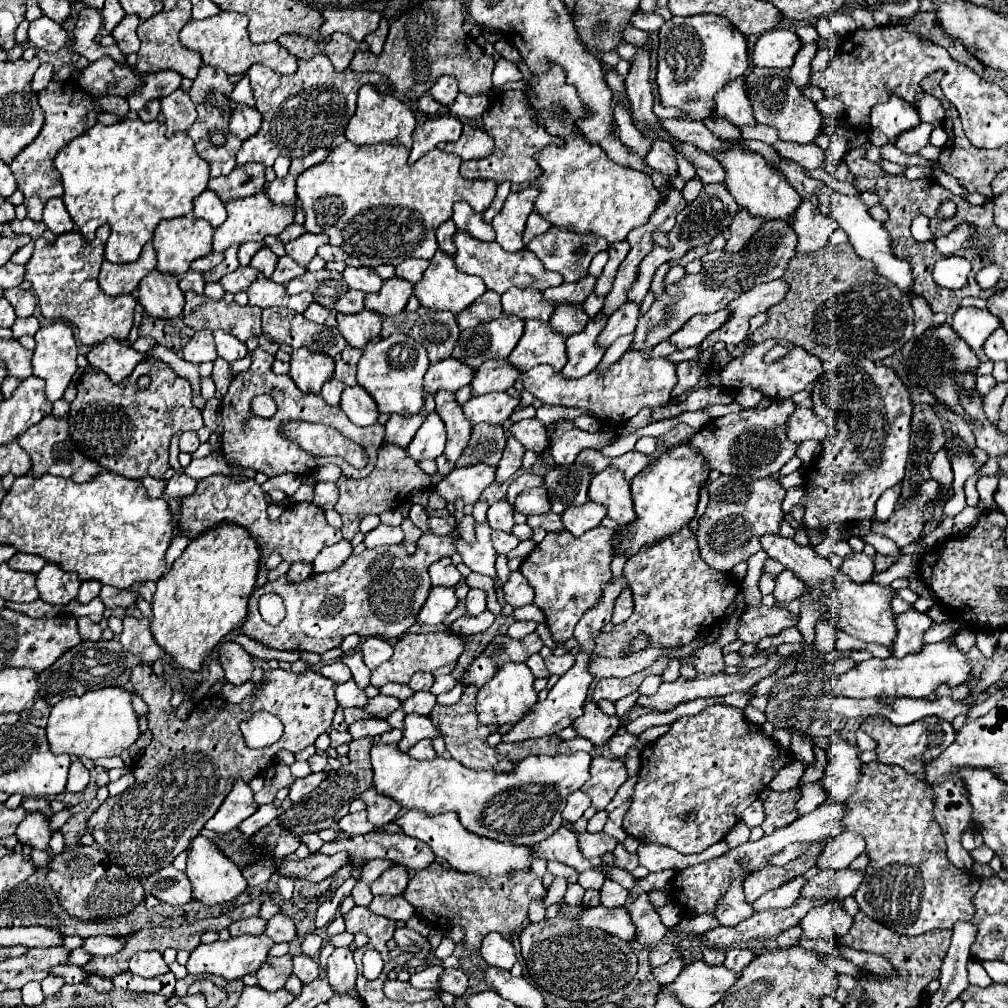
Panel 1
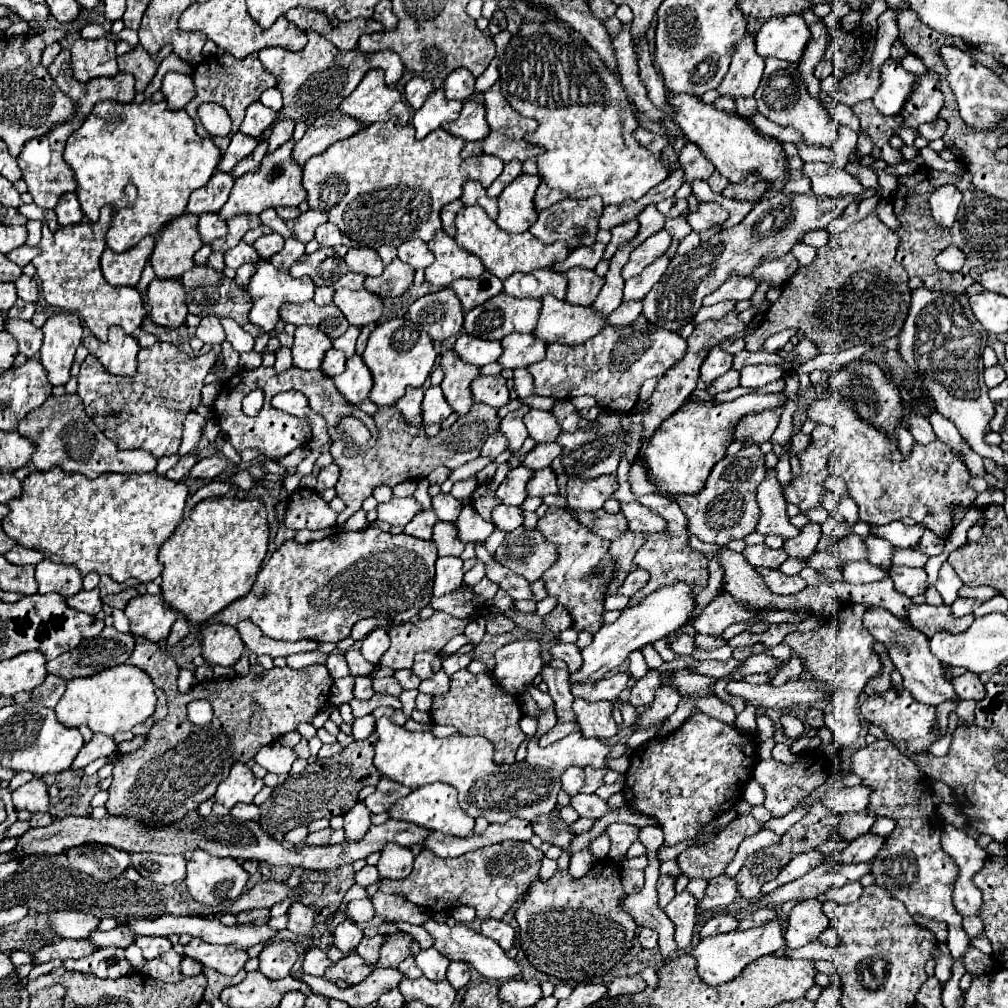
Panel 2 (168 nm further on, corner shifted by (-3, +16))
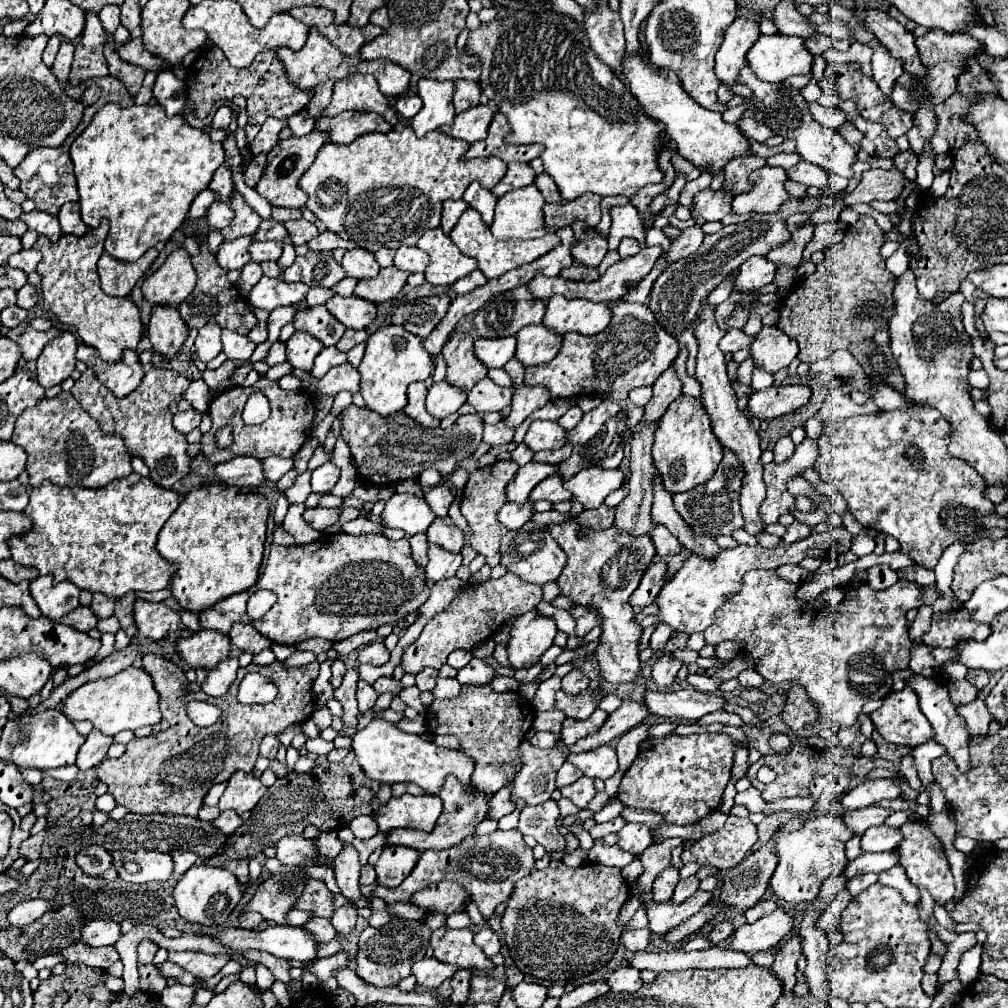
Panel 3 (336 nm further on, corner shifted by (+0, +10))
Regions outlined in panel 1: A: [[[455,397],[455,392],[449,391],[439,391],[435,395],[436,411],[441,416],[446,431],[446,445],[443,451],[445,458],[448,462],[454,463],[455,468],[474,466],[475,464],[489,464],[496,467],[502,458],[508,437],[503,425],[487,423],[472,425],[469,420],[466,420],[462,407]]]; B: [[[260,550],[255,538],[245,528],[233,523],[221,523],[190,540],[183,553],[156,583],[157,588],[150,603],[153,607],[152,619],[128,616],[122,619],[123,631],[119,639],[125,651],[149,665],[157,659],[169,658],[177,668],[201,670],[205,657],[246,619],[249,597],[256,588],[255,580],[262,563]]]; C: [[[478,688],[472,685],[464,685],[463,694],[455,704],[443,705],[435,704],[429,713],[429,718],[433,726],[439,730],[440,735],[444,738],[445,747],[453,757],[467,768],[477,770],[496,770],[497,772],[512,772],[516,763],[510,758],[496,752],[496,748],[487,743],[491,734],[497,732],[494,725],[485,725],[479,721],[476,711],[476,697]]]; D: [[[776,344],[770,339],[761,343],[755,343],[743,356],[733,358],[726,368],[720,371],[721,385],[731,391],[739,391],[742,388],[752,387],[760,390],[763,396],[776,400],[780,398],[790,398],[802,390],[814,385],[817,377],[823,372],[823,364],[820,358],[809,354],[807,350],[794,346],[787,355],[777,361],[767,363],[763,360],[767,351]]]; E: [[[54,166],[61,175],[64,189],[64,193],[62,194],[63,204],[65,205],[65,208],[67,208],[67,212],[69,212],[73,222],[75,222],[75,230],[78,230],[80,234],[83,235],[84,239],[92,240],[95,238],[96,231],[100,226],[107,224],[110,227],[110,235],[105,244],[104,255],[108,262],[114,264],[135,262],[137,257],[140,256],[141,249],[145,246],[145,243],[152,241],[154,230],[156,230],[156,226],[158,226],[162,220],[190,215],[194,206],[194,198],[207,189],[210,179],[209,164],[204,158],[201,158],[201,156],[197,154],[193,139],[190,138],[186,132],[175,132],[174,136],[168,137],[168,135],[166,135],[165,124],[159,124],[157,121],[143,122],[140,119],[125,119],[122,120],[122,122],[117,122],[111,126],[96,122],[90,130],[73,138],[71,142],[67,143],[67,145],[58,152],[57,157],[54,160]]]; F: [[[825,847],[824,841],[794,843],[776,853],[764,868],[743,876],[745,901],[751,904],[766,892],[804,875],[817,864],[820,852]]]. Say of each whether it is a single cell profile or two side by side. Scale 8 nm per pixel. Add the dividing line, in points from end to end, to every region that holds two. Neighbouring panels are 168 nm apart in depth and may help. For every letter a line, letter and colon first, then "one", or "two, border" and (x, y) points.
A: two, border (472, 425), (468, 441), (454, 462)
B: two, border (150, 620), (150, 632), (167, 657)
C: one
D: one
E: one
F: two, border (807, 844), (798, 856), (785, 864), (780, 866), (768, 865)

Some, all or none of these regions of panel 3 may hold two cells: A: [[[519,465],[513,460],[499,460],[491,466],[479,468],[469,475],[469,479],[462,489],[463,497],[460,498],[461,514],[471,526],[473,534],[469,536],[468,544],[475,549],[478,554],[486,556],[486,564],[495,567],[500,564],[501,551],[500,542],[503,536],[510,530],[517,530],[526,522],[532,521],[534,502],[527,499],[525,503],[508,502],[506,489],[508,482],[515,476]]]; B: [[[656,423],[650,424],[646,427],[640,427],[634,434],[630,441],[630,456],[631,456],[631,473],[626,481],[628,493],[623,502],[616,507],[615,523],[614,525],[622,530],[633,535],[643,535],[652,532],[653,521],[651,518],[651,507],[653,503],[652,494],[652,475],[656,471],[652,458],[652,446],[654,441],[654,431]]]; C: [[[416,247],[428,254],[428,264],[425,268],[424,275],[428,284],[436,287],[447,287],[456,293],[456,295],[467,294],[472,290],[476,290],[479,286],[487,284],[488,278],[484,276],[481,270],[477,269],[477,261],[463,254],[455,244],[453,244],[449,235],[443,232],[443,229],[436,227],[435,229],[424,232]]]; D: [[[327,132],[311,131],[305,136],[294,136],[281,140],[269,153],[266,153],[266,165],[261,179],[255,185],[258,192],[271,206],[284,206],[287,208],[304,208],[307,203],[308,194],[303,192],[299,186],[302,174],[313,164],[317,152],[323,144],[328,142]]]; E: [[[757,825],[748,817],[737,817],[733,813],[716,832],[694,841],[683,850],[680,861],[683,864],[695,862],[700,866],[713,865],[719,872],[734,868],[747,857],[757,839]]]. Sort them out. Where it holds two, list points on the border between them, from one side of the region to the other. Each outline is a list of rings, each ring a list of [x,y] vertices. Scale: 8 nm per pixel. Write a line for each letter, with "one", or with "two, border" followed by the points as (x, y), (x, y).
A: two, border (507, 501), (498, 510), (497, 517), (509, 530)
B: one
C: two, border (476, 269), (463, 275), (450, 286)
D: one
E: one

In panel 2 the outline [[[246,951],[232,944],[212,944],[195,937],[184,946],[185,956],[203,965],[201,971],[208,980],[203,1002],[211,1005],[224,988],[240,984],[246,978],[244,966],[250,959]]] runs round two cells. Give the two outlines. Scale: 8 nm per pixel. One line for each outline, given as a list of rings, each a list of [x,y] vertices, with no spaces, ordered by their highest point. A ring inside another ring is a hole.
[[[192,937],[192,941],[184,946],[185,956],[209,966],[225,976],[236,976],[250,959],[247,949],[232,944],[212,944],[204,939]]]
[[[202,966],[201,971],[205,974],[206,979],[208,980],[207,988],[203,994],[203,1002],[210,1005],[212,1002],[217,1000],[217,997],[219,997],[219,994],[222,993],[224,988],[240,984],[240,982],[242,982],[247,975],[247,970],[245,969],[238,972],[236,976],[222,975],[220,972],[210,968],[209,966]]]

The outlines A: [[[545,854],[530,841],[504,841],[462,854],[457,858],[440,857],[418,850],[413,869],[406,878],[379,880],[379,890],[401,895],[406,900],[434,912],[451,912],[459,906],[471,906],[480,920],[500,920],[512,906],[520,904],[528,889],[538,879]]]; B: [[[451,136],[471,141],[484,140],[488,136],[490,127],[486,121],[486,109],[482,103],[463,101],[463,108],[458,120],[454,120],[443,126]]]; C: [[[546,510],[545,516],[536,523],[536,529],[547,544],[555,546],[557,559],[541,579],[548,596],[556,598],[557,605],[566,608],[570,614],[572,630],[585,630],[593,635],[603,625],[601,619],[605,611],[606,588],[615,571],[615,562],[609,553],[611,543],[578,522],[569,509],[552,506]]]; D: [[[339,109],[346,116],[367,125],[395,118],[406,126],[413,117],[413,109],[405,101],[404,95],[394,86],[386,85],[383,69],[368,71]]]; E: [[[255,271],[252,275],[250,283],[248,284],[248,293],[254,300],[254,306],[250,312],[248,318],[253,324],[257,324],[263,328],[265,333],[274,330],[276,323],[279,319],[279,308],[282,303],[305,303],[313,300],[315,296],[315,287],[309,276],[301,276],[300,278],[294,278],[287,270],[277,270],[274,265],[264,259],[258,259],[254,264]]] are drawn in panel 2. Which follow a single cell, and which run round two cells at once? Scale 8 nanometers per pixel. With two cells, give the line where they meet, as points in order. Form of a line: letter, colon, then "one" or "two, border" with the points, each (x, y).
A: one
B: one
C: one
D: one
E: one

